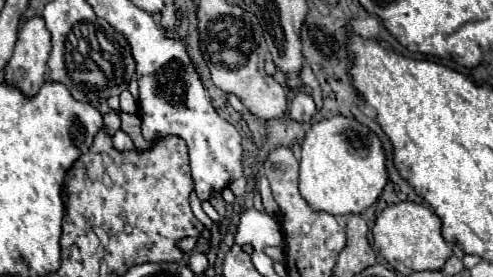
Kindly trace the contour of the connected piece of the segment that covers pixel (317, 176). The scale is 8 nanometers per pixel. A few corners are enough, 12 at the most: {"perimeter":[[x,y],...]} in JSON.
{"perimeter":[[355,118],[315,122],[299,192],[315,212],[361,214],[385,190],[385,150]]}

